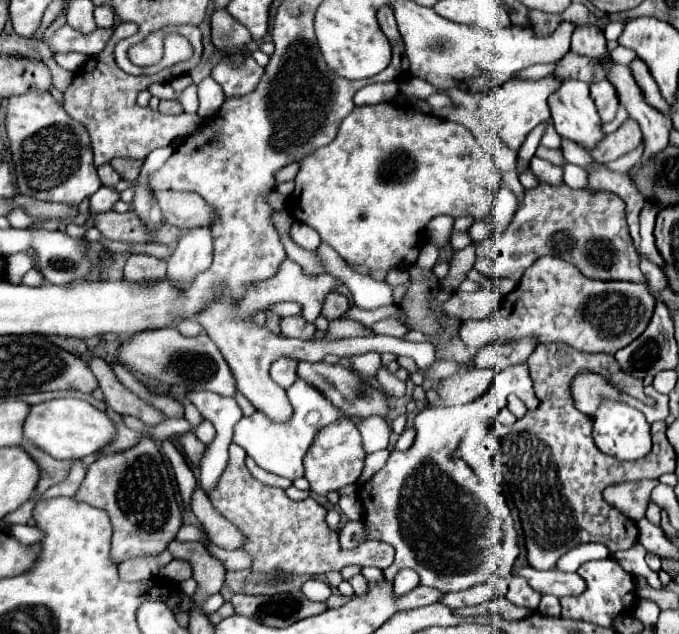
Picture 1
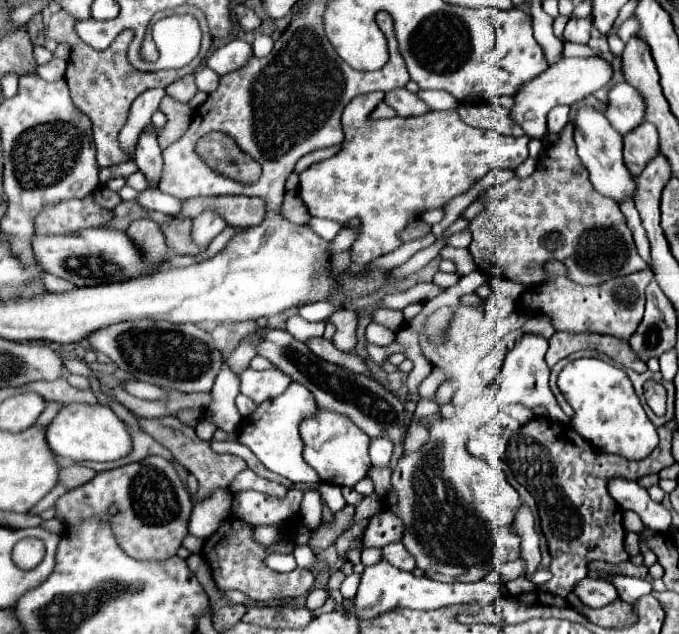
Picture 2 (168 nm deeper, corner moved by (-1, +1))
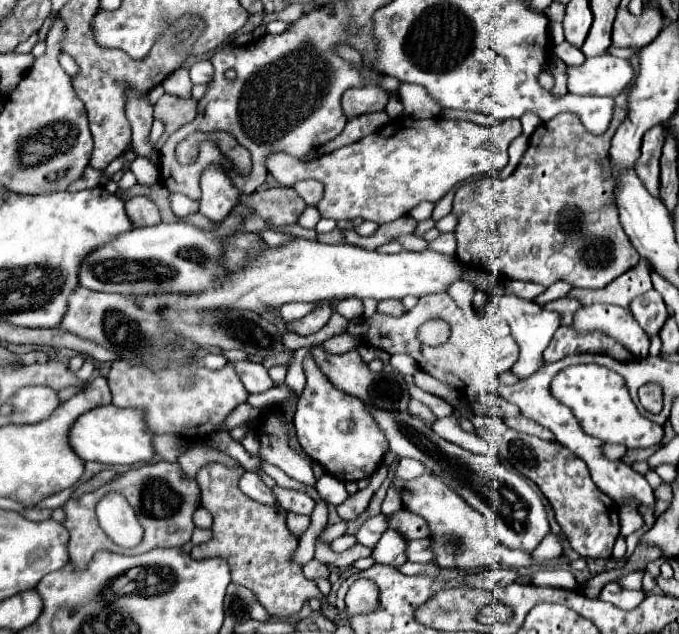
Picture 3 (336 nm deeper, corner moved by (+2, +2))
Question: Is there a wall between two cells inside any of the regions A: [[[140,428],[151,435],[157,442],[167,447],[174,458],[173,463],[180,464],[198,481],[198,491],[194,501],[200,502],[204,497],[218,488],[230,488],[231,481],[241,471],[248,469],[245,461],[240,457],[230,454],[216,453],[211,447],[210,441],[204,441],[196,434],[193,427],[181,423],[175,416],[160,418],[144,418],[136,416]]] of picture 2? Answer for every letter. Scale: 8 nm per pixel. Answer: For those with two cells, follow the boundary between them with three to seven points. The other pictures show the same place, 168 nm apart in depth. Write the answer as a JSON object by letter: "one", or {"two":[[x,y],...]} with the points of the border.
{"A":"one"}

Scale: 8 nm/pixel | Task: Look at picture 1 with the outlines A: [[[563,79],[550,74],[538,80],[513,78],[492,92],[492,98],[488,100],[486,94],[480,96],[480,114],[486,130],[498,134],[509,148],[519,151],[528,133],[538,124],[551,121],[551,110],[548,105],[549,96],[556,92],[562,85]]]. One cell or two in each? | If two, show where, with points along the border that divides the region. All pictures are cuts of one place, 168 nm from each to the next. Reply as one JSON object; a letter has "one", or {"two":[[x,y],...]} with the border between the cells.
{"A":"one"}

